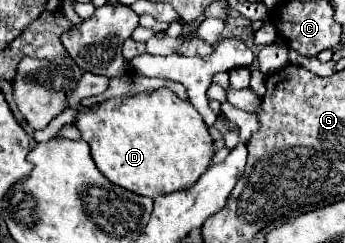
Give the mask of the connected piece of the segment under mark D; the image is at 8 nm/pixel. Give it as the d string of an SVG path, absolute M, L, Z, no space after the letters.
M170 89L104 101L94 113L80 113L74 123L90 145L92 159L106 179L152 199L190 189L210 167L216 153L202 115L190 101L178 99Z

